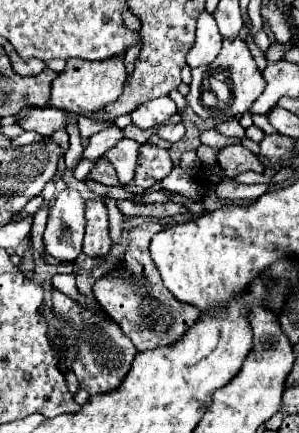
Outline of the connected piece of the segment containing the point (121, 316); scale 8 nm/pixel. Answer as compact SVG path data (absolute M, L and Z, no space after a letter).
M147 221L141 227L129 231L129 249L125 253L125 261L107 277L97 281L93 287L95 299L99 301L103 311L125 331L125 335L133 341L137 351L149 351L177 343L187 333L187 329L193 327L201 317L201 311L197 311L197 307L177 303L177 299L173 299L173 295L165 291L161 275L149 255L151 237L165 227L169 225Z

